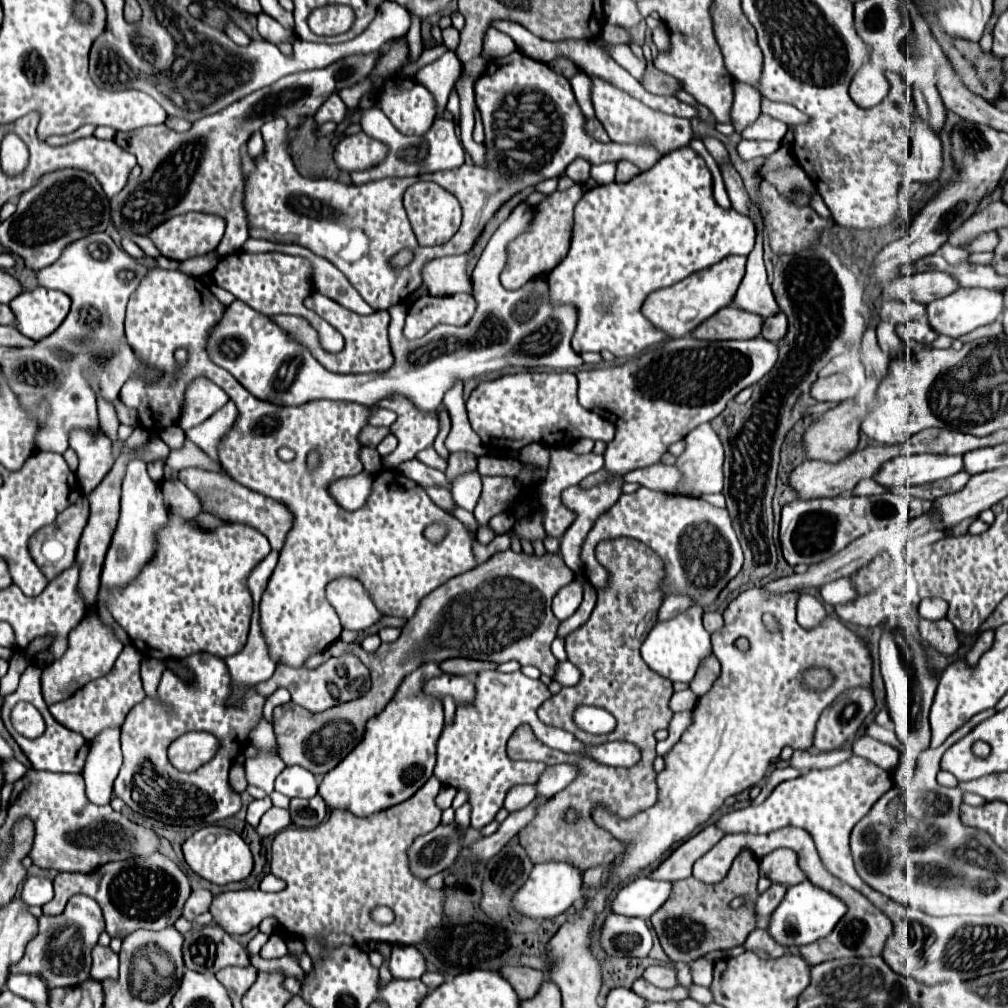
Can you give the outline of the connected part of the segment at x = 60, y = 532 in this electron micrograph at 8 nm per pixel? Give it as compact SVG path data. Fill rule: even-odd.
M82 497L78 503L70 505L68 509L64 509L54 525L48 525L44 529L40 529L32 541L30 541L30 553L34 557L34 561L38 563L38 567L42 569L42 573L48 579L54 579L56 575L60 575L66 567L70 567L70 563L74 563L76 559L76 549L78 549L78 541L82 535L82 529L86 527L88 521L88 503L86 497Z

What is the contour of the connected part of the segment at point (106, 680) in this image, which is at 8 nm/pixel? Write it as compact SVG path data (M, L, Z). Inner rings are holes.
M128 643L124 651L120 653L120 657L116 659L116 665L106 677L90 681L82 689L76 691L68 701L50 705L52 717L60 725L80 733L86 741L92 741L104 729L110 729L110 727L120 729L124 725L128 711L146 697L142 689L142 681L140 681L140 661L142 661L140 651L132 643Z

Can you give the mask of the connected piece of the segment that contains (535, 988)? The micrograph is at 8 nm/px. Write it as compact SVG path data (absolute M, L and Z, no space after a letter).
M508 965L502 969L506 979L510 979L510 985L516 987L520 999L532 999L540 991L544 983L544 973L538 969L530 967L520 967L520 965Z

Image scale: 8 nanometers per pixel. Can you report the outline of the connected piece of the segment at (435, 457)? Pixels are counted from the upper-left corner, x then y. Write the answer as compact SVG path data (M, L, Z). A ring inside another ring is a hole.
M428 447L428 449L424 449L424 451L420 451L418 455L416 455L422 463L426 463L428 467L434 467L434 469L440 469L440 471L446 471L446 461L432 449L432 447Z

